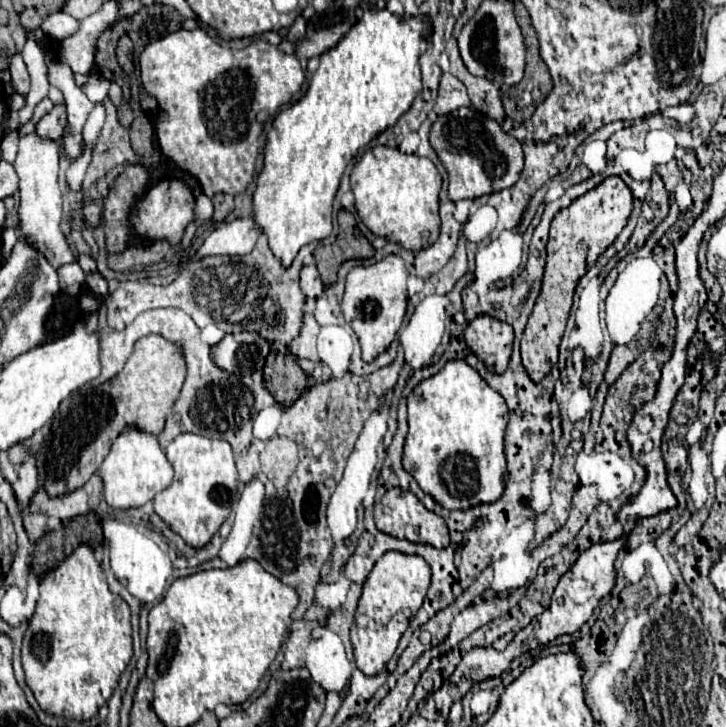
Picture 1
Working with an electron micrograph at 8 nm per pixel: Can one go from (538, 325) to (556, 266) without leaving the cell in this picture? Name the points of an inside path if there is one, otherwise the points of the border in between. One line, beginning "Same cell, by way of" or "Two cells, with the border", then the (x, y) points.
Same cell, by way of (546, 294)

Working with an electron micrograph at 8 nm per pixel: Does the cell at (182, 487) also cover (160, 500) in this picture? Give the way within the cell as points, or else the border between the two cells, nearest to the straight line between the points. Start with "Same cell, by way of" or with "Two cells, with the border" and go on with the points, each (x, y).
Same cell, by way of (171, 494)

